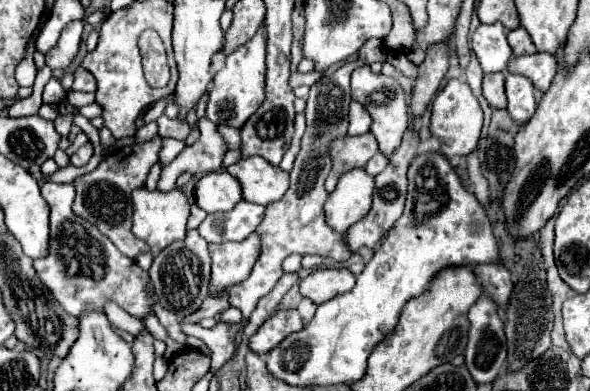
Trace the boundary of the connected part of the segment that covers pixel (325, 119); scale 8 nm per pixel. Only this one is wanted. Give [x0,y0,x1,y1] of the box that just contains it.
[182,40,386,374]

